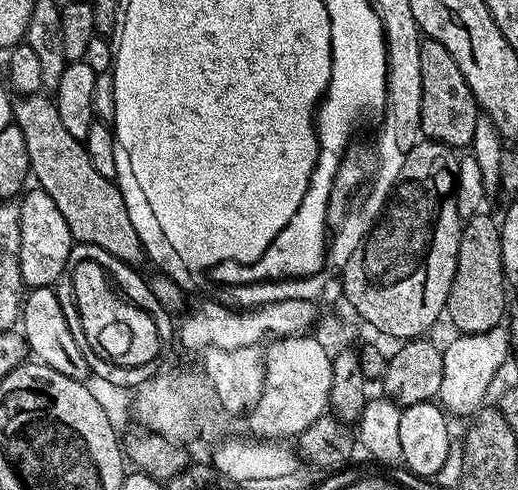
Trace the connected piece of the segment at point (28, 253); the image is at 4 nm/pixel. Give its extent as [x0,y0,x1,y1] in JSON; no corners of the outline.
[20,190,74,289]

